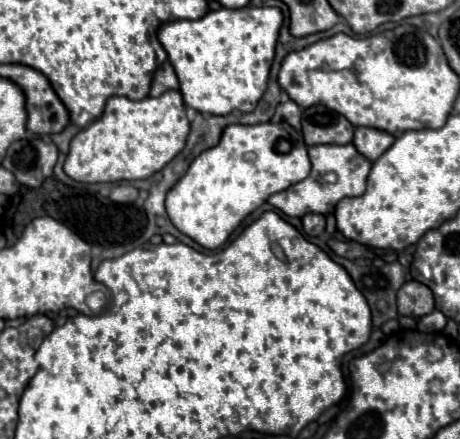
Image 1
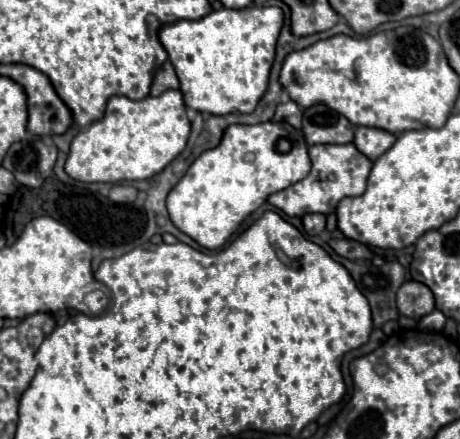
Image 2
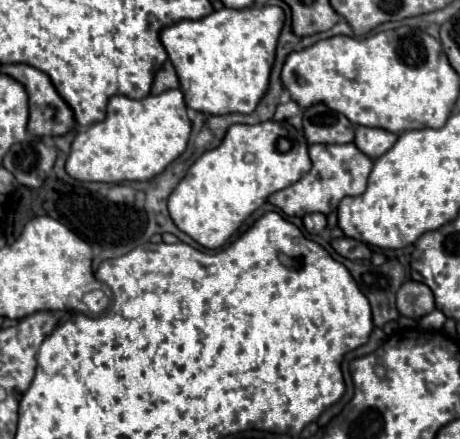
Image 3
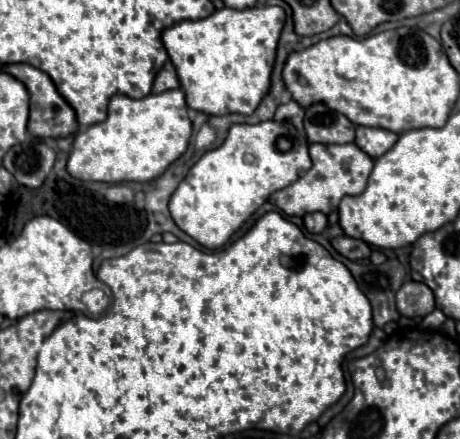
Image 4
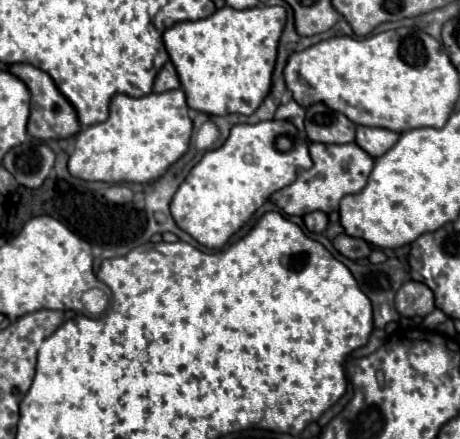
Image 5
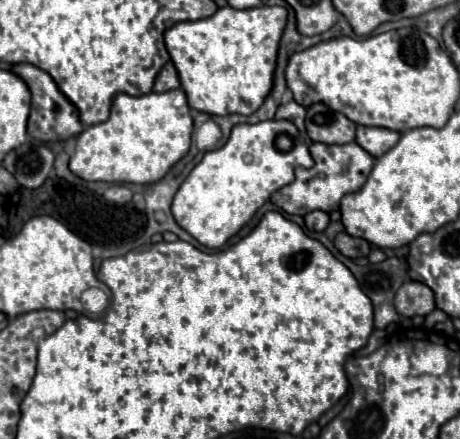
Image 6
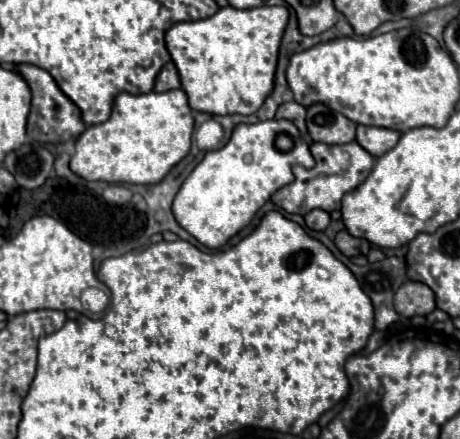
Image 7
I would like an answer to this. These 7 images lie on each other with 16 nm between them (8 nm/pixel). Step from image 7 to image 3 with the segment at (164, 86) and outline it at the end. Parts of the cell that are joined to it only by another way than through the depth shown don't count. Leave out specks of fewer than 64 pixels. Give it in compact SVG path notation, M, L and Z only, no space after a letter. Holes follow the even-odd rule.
M166 62L154 76L154 84L152 84L152 94L162 94L164 90L170 88L178 88L178 76L174 72L174 66L170 62Z

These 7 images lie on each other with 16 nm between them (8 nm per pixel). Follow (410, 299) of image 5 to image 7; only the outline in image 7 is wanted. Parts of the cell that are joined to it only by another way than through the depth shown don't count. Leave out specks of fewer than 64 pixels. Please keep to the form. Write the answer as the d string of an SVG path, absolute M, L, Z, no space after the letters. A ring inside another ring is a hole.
M404 282L396 296L394 296L394 308L402 316L428 316L436 304L434 304L434 292L420 282Z

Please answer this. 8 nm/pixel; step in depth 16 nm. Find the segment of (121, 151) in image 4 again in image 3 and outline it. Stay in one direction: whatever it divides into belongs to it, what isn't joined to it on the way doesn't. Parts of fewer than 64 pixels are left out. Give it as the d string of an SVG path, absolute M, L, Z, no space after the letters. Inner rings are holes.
M166 90L142 100L112 96L106 108L106 118L74 136L70 156L66 160L66 172L80 182L116 184L150 180L184 152L188 138L190 120L186 116L186 104L180 90Z

